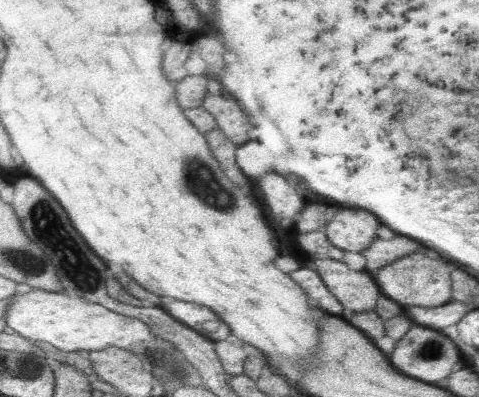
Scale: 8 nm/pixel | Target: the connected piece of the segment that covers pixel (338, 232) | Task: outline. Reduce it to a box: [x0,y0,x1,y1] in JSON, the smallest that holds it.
[322,209,378,255]

